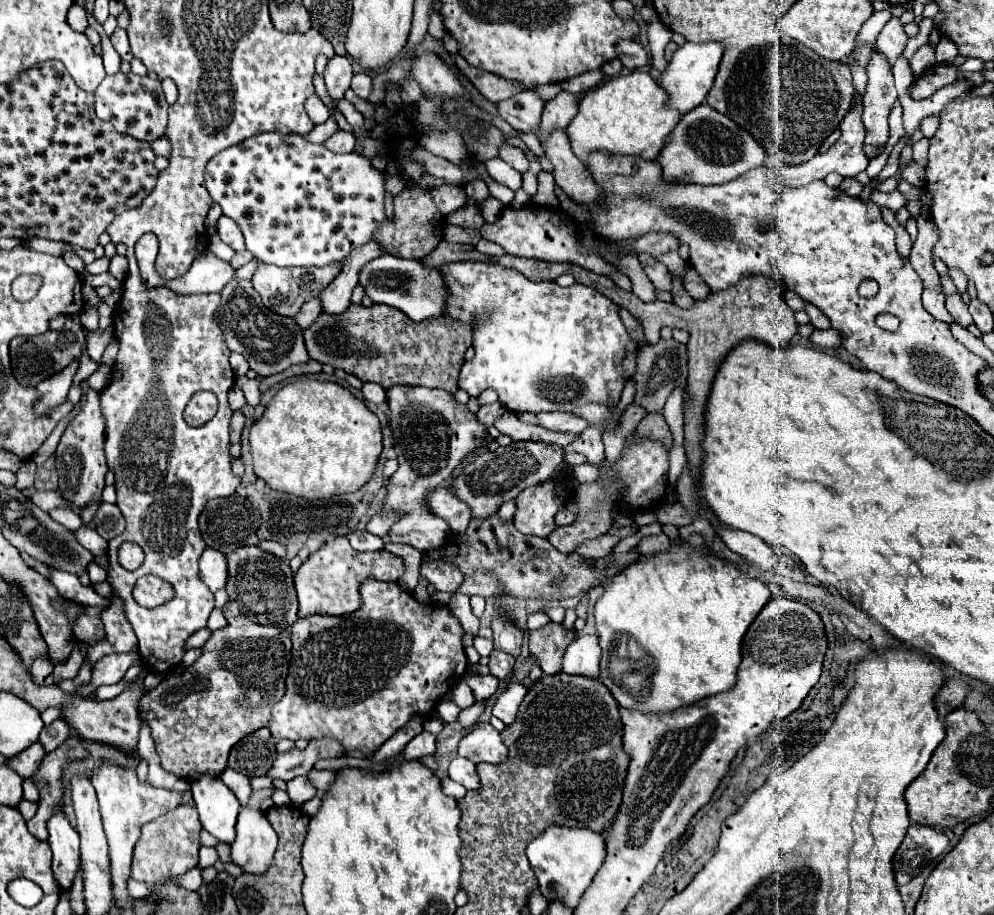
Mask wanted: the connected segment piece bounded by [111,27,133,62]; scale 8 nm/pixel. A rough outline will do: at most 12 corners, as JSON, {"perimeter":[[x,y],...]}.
{"perimeter":[[117,27],[111,35],[115,51],[123,61],[131,61],[126,30]]}

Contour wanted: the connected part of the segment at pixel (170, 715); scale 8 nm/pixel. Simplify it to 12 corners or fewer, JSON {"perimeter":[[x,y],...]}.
{"perimeter":[[227,555],[227,625],[141,699],[165,771],[219,777],[283,697],[287,561]]}

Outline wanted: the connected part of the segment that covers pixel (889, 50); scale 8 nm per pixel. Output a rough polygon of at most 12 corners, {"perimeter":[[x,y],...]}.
{"perimeter":[[891,17],[877,37],[877,51],[889,65],[903,53],[907,35],[899,17]]}

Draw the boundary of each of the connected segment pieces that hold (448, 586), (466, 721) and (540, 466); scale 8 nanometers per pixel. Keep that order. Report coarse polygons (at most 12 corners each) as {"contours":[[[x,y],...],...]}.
{"contours":[[[425,559],[419,577],[435,591],[455,593],[463,575],[445,563]],[[475,703],[463,709],[457,721],[463,729],[479,721],[485,703]],[[513,441],[453,481],[473,517],[547,481],[563,449]]]}

